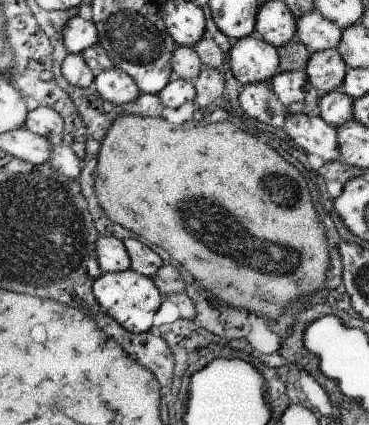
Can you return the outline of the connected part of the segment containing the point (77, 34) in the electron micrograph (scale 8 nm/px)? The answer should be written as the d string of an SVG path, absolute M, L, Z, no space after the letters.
M79 16L69 18L61 34L63 34L63 44L69 54L81 54L85 48L95 46L99 42L97 26Z

